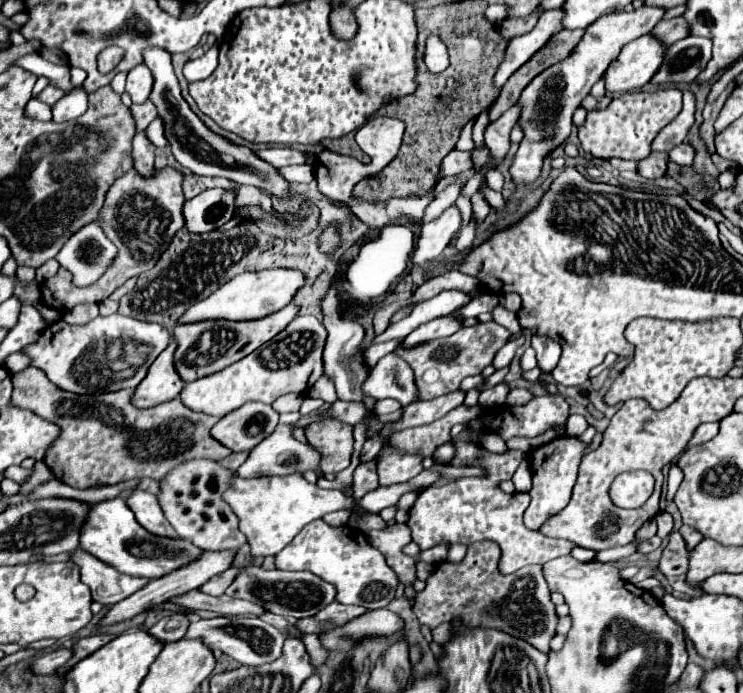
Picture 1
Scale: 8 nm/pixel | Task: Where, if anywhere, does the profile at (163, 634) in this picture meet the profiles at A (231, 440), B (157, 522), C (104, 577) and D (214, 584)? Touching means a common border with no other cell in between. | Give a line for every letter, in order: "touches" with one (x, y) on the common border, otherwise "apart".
A: apart
B: apart
C: apart
D: apart

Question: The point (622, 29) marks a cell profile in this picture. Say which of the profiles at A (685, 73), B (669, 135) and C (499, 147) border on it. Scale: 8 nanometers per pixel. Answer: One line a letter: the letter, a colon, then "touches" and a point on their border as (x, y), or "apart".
A: apart
B: apart
C: touches (519, 112)

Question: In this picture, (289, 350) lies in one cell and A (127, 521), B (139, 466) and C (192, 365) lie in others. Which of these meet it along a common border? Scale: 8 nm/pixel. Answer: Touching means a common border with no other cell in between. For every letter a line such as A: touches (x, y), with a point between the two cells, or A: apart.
A: apart
B: touches (196, 410)
C: touches (244, 356)

